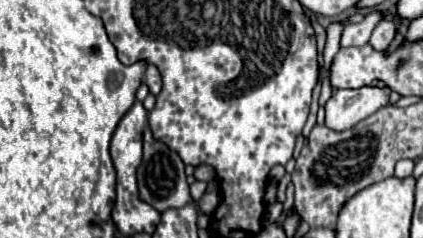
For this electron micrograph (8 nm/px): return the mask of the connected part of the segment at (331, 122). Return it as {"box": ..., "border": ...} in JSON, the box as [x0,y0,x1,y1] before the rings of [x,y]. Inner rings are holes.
{"box":[325,86,391,132],"border":[[[363,86],[335,90],[331,100],[325,104],[325,124],[327,128],[341,132],[353,128],[357,122],[375,114],[379,108],[387,106],[391,88],[387,86]]]}

